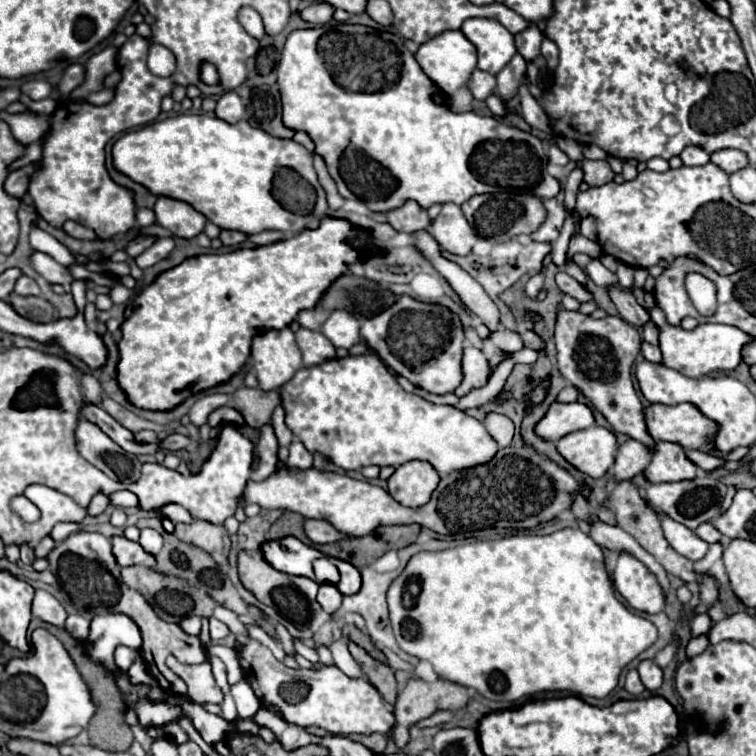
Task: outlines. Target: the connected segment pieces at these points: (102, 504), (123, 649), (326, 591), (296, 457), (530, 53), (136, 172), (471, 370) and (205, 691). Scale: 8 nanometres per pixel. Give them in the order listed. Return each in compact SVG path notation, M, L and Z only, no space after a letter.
M94 496L90 506L88 506L88 514L90 516L98 516L98 514L102 514L106 510L106 506L108 506L108 498L106 496Z
M118 646L118 648L116 648L116 652L114 652L114 660L116 660L118 670L126 672L126 670L132 666L132 662L134 662L136 654L138 654L138 652L136 652L134 648L128 648L128 646Z
M320 584L316 600L318 600L318 604L322 606L324 612L334 614L342 604L342 594L338 592L338 588L334 584Z
M292 440L290 444L290 454L286 460L286 468L298 468L298 470L306 470L312 466L312 454L304 448L304 444L300 440Z
M530 24L524 32L520 32L520 34L514 36L514 42L516 42L518 54L520 54L526 62L532 62L532 60L536 60L538 54L540 54L542 34L540 34L540 30L538 30L536 24Z
M180 114L162 122L152 122L136 132L126 132L114 142L112 166L136 184L142 184L150 194L188 202L216 226L224 230L240 230L248 236L262 230L298 234L308 224L306 216L312 214L321 218L328 209L326 193L318 184L312 166L312 154L294 140L280 140L262 132L260 128L252 128L246 120L240 120L238 124L226 124L224 120L208 114Z
M466 346L464 358L462 358L462 370L464 370L464 380L454 392L456 396L466 396L470 390L486 386L492 366L482 350L478 350L474 346Z
M170 656L166 660L166 666L170 670L174 670L188 686L188 698L198 702L198 704L220 704L222 702L222 692L220 688L214 684L214 676L210 672L210 664L202 662L202 664L180 664L176 662L174 656Z

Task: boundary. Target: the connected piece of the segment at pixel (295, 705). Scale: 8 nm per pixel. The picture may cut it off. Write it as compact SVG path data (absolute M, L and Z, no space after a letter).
M236 634L236 654L246 682L266 708L280 708L282 718L298 726L320 726L330 734L386 734L394 726L390 706L378 696L378 690L366 680L352 680L336 666L322 666L316 670L292 670L278 662L272 652L250 636Z

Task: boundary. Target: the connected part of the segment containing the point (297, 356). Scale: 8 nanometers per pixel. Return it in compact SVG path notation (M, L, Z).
M282 328L258 334L252 340L252 364L262 390L278 390L286 384L302 366L302 354L294 332Z

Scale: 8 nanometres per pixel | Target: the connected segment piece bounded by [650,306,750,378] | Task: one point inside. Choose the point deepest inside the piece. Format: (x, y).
(709, 347)

